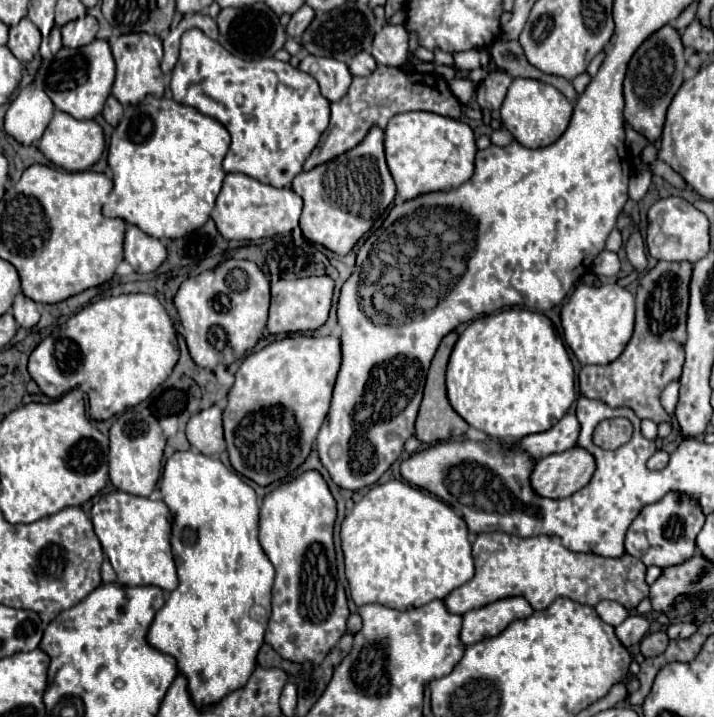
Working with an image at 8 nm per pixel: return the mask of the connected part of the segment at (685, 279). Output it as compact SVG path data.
M659 261L651 271L647 271L637 287L637 315L635 315L635 331L631 341L627 343L625 351L619 359L615 359L609 365L585 365L579 371L579 391L587 399L603 401L609 407L629 407L635 411L639 419L651 419L655 423L669 421L671 415L665 417L665 409L659 403L659 395L665 389L667 383L679 379L679 373L683 369L685 353L685 321L687 321L687 285L691 279L691 265L683 263L667 263Z

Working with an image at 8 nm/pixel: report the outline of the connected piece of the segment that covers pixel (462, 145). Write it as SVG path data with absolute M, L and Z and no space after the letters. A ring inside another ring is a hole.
M427 111L395 115L385 129L385 155L397 185L397 195L405 201L423 193L451 191L469 181L475 169L475 135L467 123Z

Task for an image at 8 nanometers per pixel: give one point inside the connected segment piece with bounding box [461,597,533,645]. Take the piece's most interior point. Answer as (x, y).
(489, 621)

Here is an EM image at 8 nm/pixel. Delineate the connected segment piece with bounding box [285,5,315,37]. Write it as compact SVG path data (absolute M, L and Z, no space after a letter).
M303 5L297 13L291 15L289 25L285 27L287 35L289 37L299 37L303 33L303 29L307 29L307 25L313 21L313 15L315 15L315 11L309 5Z

